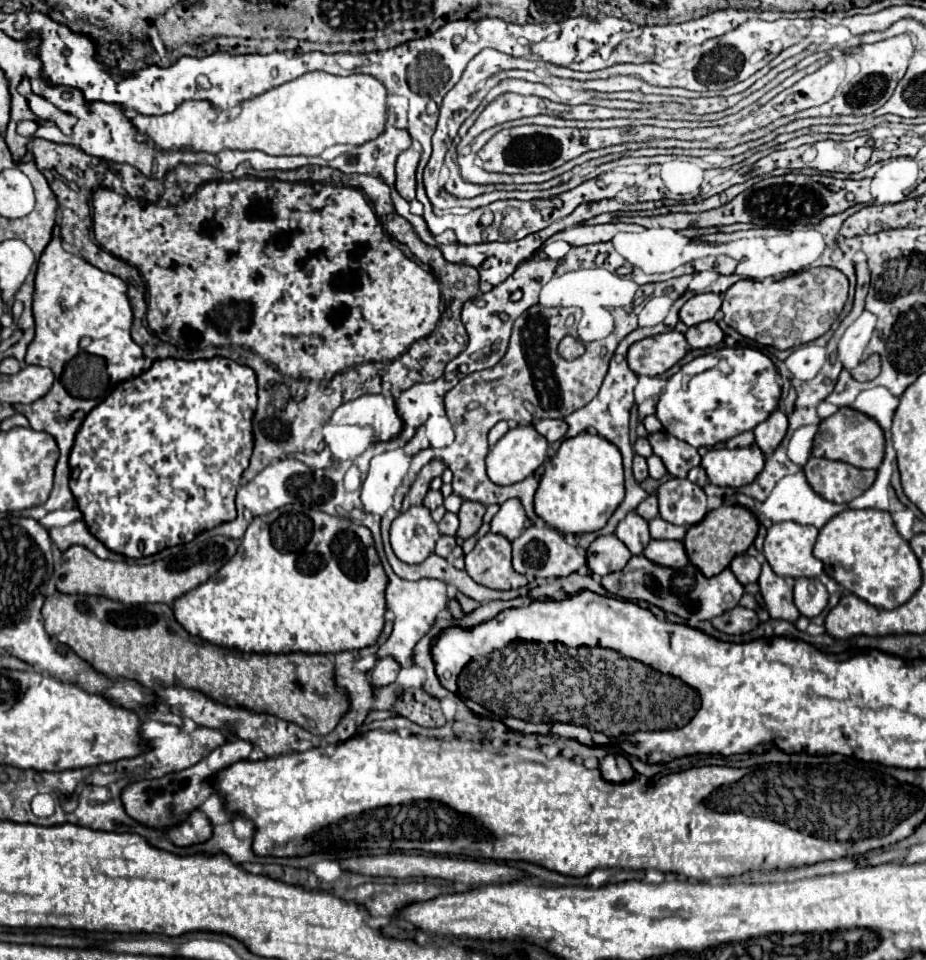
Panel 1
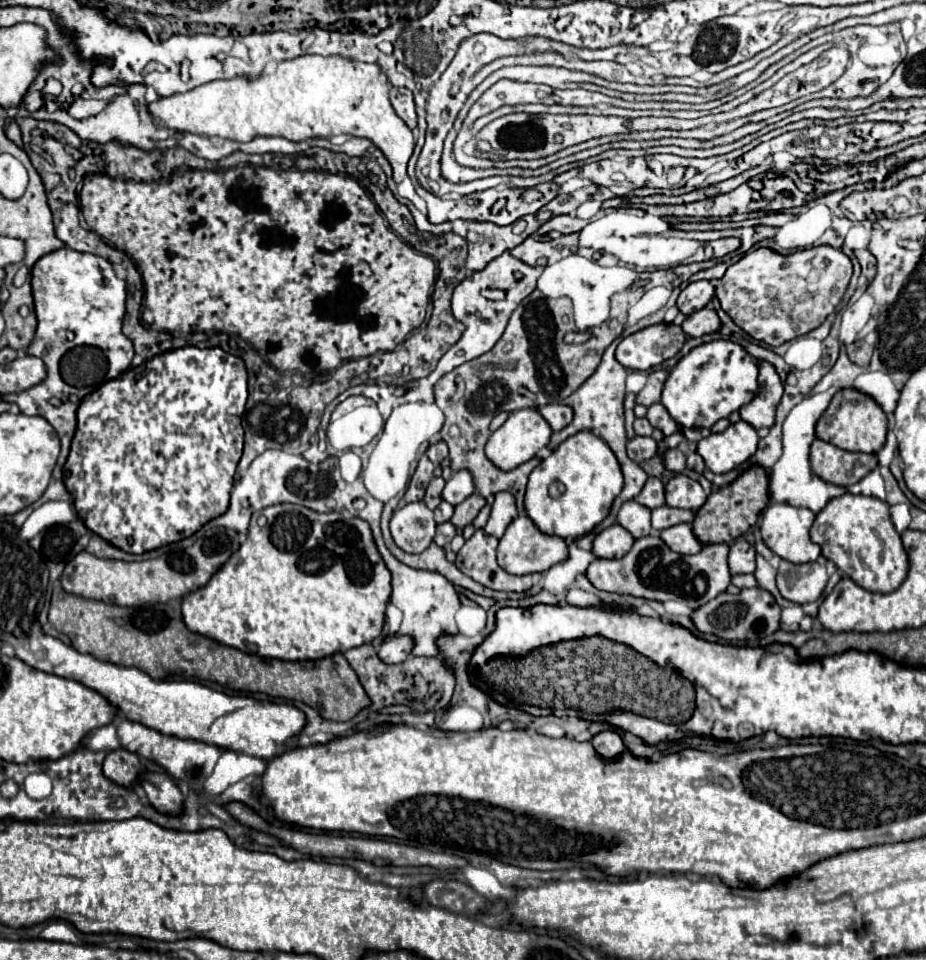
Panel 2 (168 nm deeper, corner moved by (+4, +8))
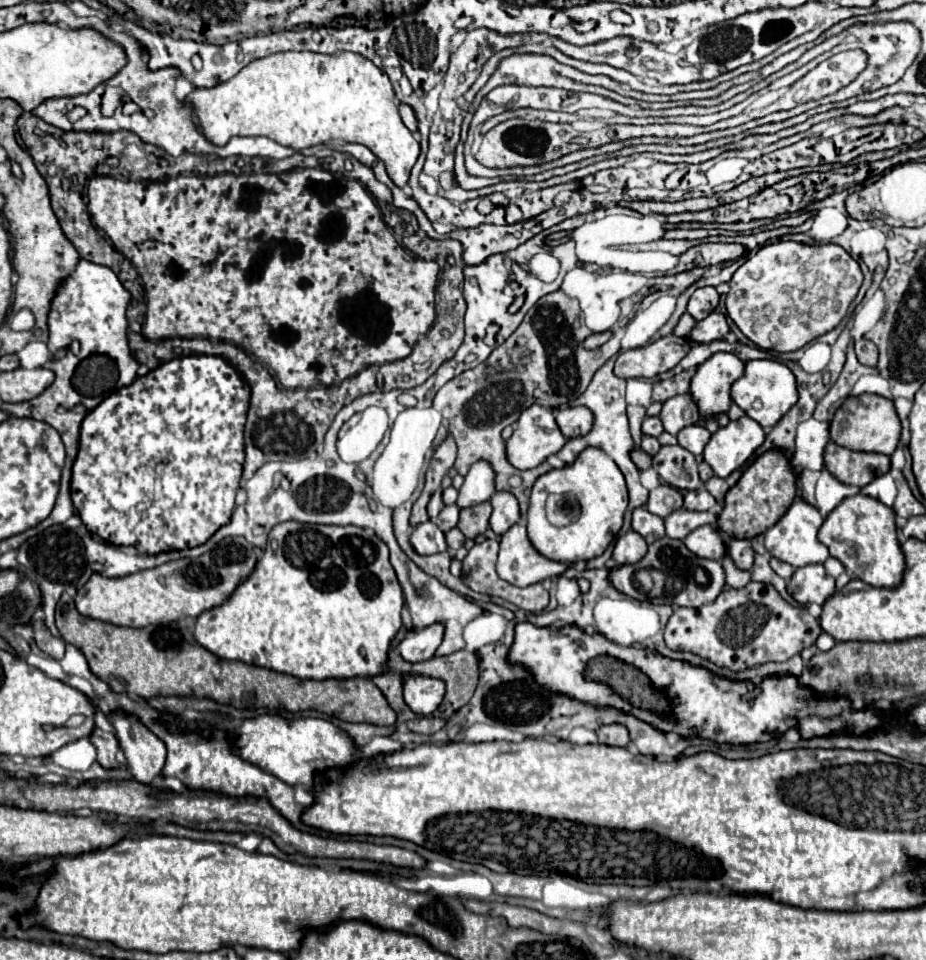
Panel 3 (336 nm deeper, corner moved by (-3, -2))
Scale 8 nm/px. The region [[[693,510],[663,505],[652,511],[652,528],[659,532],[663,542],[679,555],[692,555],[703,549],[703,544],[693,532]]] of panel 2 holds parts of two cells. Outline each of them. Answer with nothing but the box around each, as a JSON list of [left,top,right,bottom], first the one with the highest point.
[[652,505,696,532],[659,522,703,555]]

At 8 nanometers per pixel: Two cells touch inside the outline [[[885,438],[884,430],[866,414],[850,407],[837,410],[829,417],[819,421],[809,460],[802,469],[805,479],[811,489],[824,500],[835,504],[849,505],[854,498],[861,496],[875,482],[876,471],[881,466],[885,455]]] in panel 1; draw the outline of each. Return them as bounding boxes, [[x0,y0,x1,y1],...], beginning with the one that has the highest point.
[[810,408,886,470],[802,457,877,505]]

